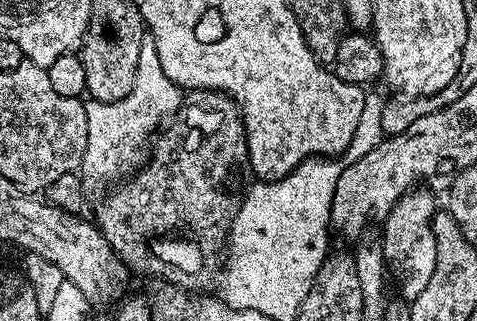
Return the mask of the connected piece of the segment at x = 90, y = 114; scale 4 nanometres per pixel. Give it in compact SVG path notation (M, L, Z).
M146 36L139 48L139 68L135 72L135 84L131 92L123 96L123 100L114 102L85 102L87 148L79 167L82 179L89 184L117 184L136 174L147 161L151 139L180 110L182 101L182 87L169 79L167 72L163 72L163 64L159 64L159 52L155 52L155 40Z

